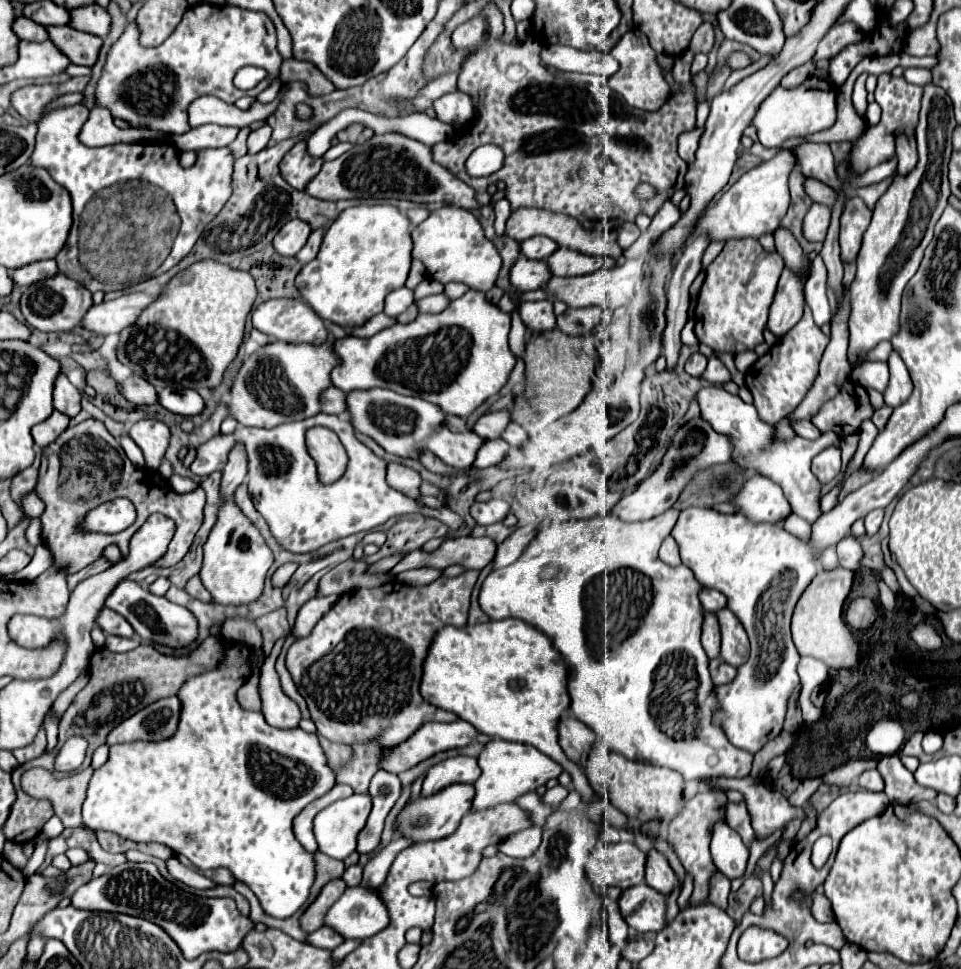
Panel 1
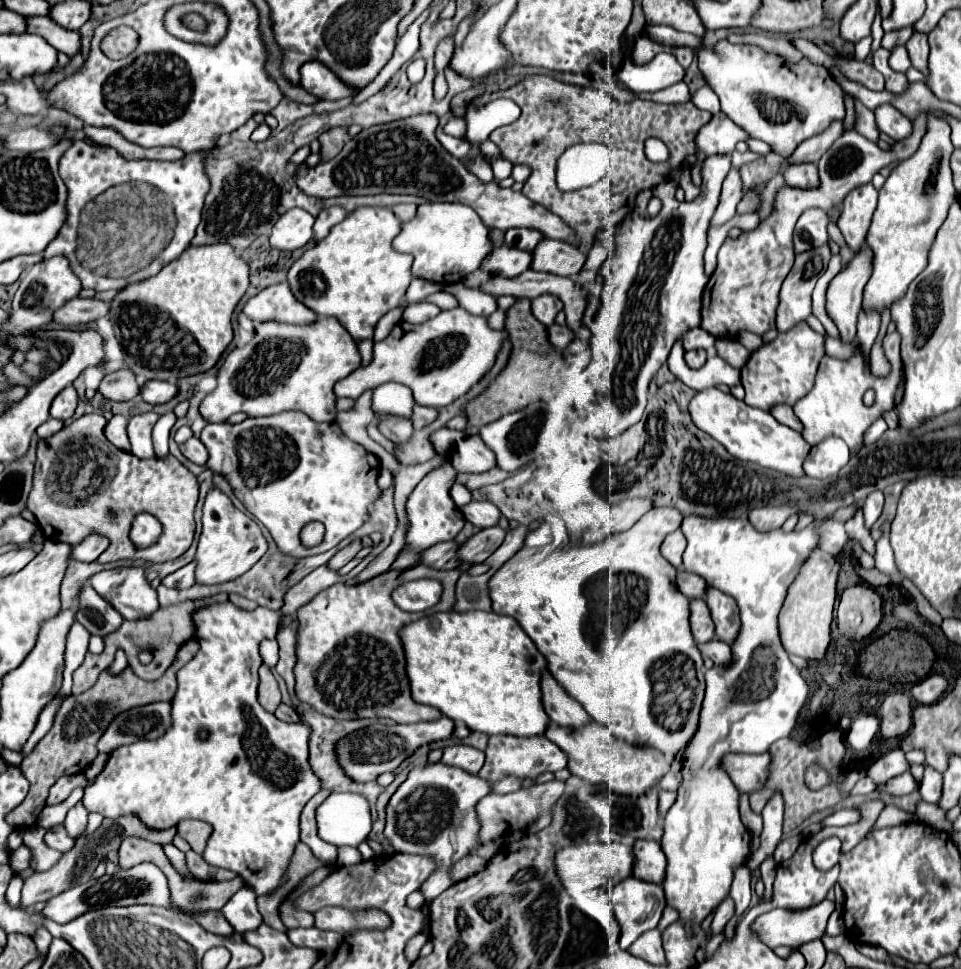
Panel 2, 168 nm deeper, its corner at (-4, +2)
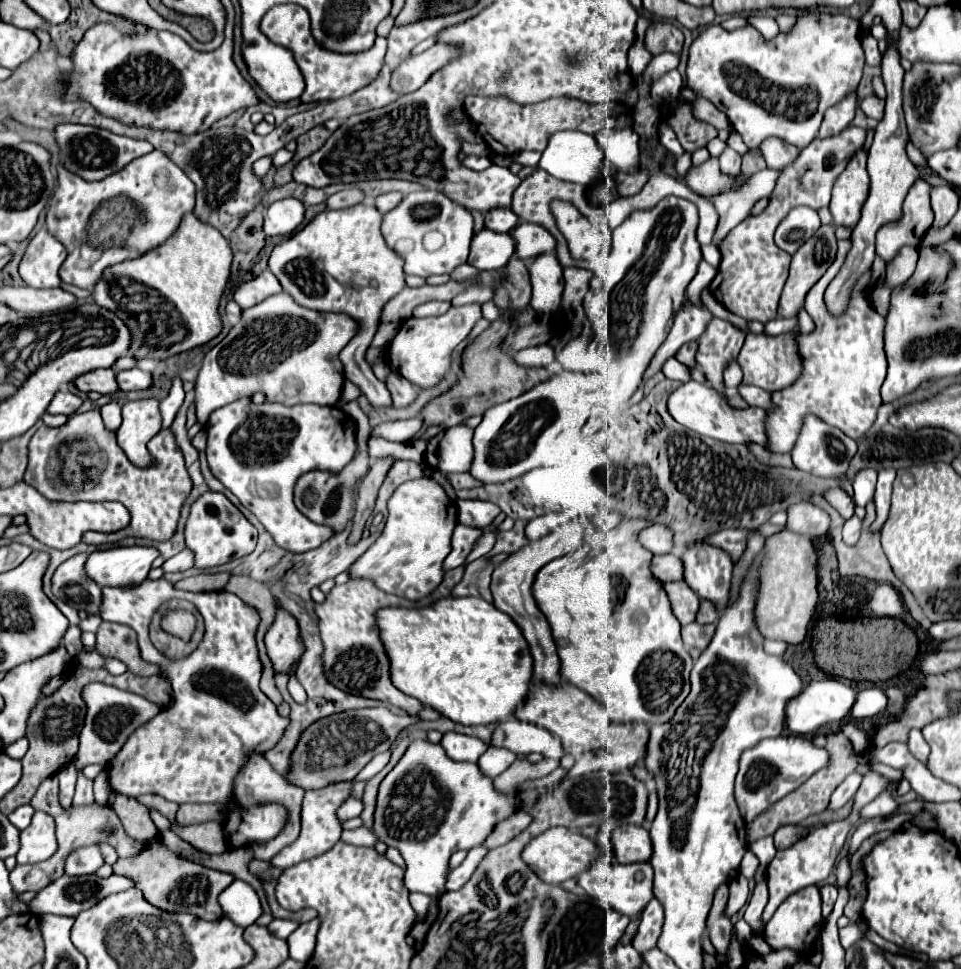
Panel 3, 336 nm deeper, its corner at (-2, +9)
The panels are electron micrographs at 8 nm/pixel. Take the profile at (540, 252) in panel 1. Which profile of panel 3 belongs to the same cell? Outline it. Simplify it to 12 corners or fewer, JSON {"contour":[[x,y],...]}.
{"contour":[[511,209],[485,213],[485,227],[511,233],[521,219]]}

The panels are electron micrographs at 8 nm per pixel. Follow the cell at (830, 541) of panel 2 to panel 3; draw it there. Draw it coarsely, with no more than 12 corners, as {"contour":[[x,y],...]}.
{"contour":[[813,503],[787,509],[787,529],[811,539],[829,533],[829,515]]}

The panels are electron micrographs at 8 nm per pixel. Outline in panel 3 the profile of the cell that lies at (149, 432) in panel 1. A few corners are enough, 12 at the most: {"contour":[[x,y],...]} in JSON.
{"contour":[[157,399],[123,405],[117,441],[147,467],[147,441],[161,429]]}

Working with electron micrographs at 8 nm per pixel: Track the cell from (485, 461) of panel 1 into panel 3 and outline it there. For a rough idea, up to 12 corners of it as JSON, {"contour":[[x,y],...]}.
{"contour":[[455,425],[425,451],[431,469],[469,471],[473,429]]}

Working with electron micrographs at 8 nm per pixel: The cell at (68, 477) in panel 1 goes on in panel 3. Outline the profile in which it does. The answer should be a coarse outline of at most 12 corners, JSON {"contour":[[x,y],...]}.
{"contour":[[97,409],[37,429],[25,483],[53,503],[117,501],[87,544],[169,541],[193,481],[169,429],[133,465]]}

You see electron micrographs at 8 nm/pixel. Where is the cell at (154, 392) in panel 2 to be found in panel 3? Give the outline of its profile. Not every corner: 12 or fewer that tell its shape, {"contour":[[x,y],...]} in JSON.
{"contour":[[135,367],[119,371],[121,391],[139,391],[153,385],[153,375]]}

